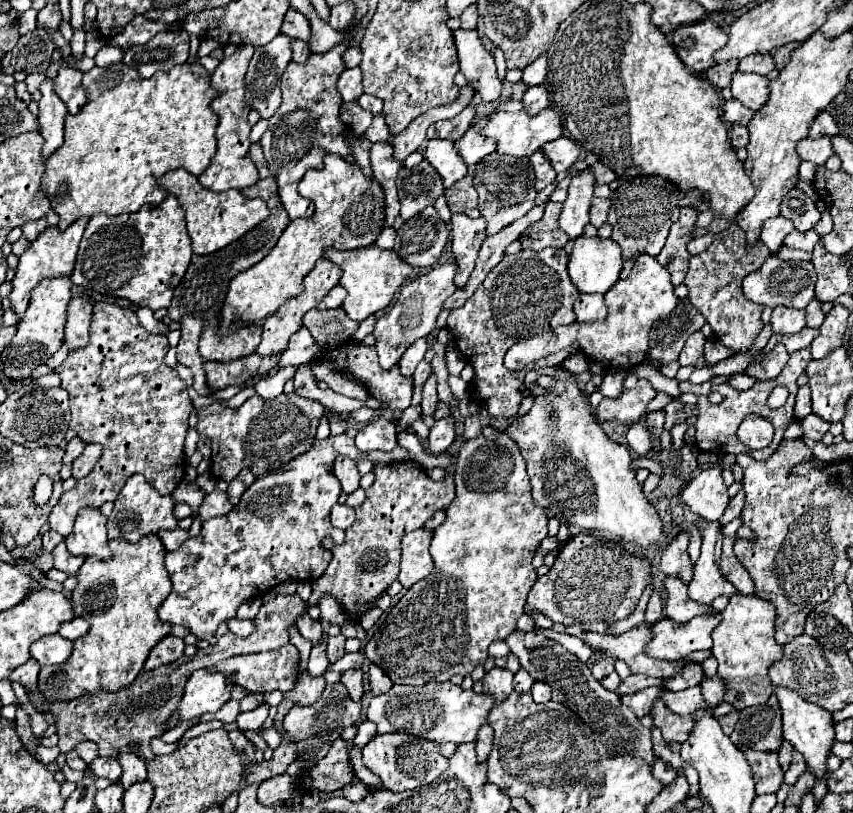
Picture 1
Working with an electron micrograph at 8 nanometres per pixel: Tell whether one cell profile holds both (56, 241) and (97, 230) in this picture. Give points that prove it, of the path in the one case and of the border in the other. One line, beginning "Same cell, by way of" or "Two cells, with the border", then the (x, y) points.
Two cells, with the border (71, 277), (72, 272), (75, 268), (80, 242), (82, 241), (84, 232), (86, 231), (88, 222), (90, 222), (91, 217)

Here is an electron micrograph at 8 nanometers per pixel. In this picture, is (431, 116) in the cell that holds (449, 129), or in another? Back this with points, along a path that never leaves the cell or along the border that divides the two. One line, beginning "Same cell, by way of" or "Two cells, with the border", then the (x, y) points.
Two cells, with the border (427, 139), (427, 131), (430, 126), (433, 126), (440, 120), (455, 118), (466, 106), (470, 105)

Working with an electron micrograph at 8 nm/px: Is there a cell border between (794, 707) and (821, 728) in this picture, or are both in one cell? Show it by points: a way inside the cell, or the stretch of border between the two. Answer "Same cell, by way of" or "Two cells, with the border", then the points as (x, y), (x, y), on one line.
Same cell, by way of (809, 716)

